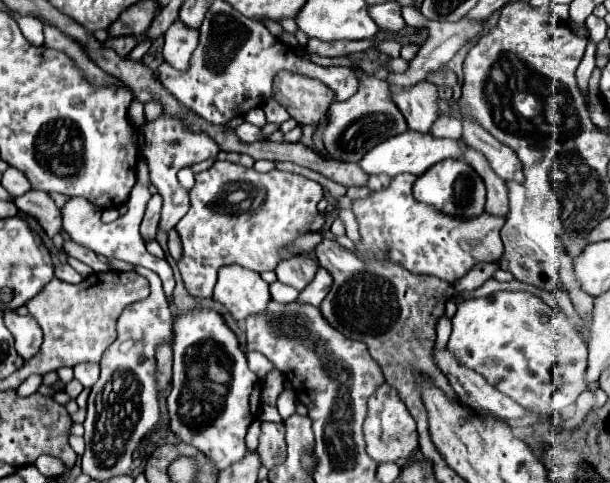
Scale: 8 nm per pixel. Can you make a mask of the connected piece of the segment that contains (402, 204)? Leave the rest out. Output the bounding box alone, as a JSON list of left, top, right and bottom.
[352,175,506,281]

